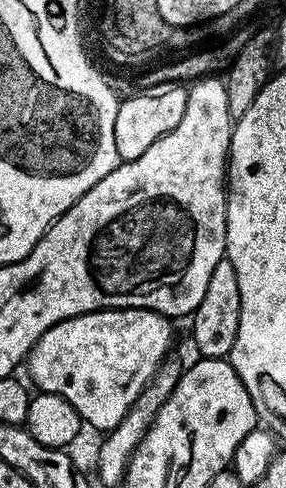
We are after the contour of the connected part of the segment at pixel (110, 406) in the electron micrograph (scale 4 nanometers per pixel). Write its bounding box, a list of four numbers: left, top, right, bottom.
[28,307,174,433]

